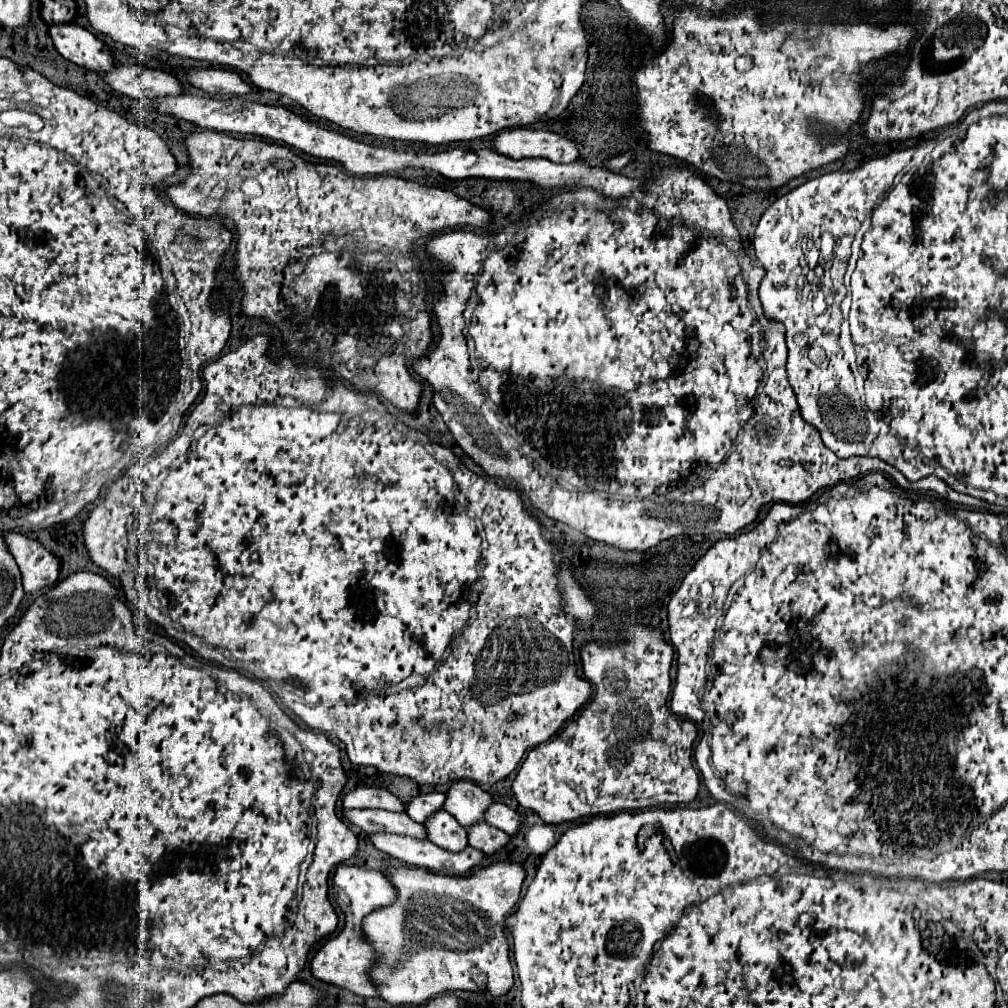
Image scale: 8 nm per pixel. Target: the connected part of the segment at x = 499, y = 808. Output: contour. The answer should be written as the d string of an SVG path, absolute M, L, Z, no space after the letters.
M494 802L486 808L484 812L484 822L490 824L490 826L496 826L500 828L502 832L506 834L516 834L518 828L520 828L520 814L514 812L512 808L508 808L506 804L500 804L500 802Z

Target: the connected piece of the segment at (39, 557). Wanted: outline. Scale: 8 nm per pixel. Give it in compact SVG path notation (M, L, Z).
M8 532L2 538L22 572L22 584L26 592L36 592L56 584L60 566L52 552L48 552L40 542L16 532Z

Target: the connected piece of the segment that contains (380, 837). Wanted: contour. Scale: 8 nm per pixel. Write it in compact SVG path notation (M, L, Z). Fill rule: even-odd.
M368 834L368 840L374 844L376 850L386 852L392 858L402 860L410 866L420 866L440 874L466 874L472 868L480 866L484 854L476 848L464 848L460 852L446 852L430 840L416 840L410 836L400 834Z

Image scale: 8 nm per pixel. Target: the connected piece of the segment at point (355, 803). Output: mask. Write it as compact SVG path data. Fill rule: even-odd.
M362 786L354 788L344 794L342 798L344 808L382 808L390 812L404 812L404 802L398 800L392 792L386 788L376 788L376 786Z

